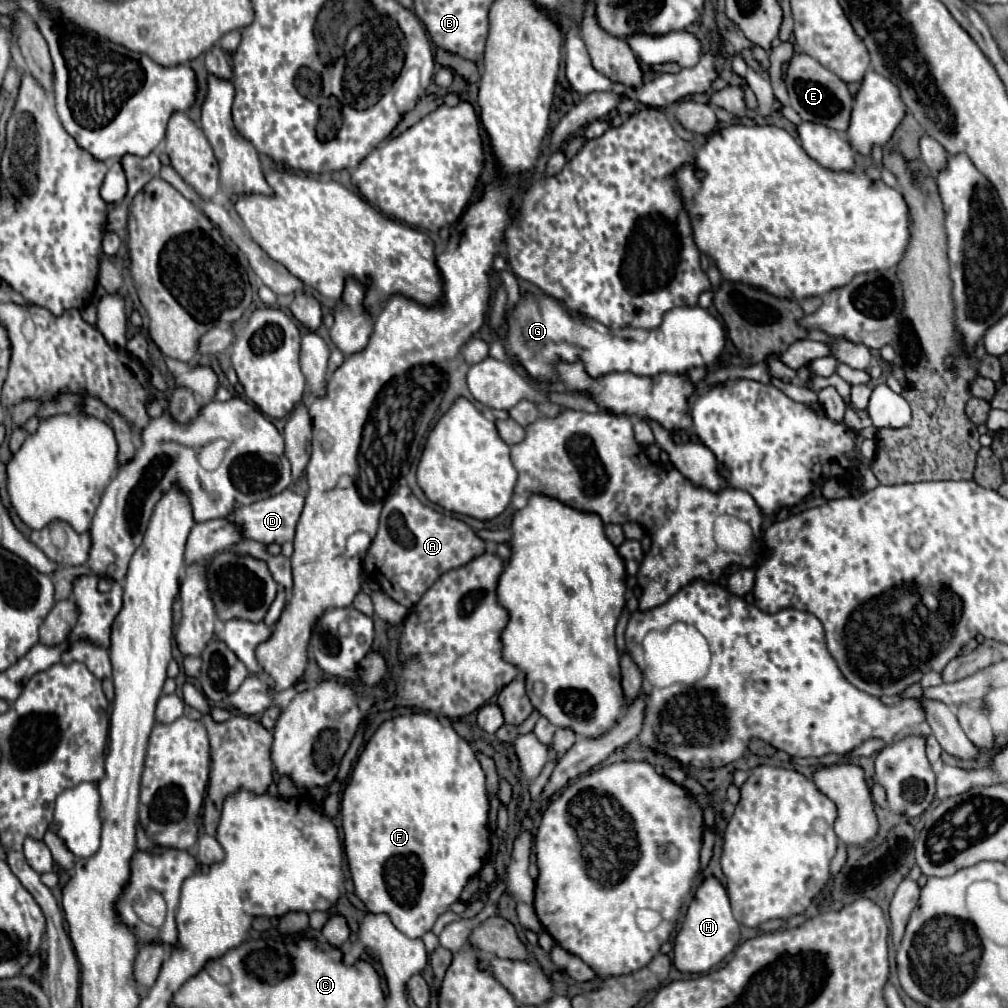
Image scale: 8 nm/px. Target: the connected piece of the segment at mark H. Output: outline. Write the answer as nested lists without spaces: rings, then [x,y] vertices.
[[[714,876],[704,878],[704,882],[696,890],[694,900],[688,906],[682,928],[676,934],[674,966],[686,974],[710,972],[714,966],[718,966],[736,948],[738,940],[740,940],[740,924],[736,922],[734,914],[732,914],[726,888]]]

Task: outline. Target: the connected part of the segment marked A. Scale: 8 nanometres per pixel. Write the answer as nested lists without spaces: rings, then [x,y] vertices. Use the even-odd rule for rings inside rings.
[[[400,486],[400,490],[384,502],[378,534],[364,558],[364,572],[374,578],[392,600],[412,608],[444,572],[460,568],[484,552],[486,542],[466,522],[436,512],[422,504],[408,486]]]

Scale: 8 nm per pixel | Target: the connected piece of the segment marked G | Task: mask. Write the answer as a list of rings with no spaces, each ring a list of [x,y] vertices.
[[[526,294],[524,300],[508,314],[508,334],[504,334],[500,330],[500,338],[504,340],[508,358],[516,356],[520,360],[520,364],[530,372],[530,376],[534,380],[544,378],[550,380],[554,378],[554,362],[560,358],[564,362],[574,362],[576,358],[580,358],[586,364],[586,372],[590,376],[602,376],[608,372],[634,372],[638,376],[656,376],[660,372],[670,372],[670,374],[682,374],[688,372],[696,366],[710,366],[718,360],[718,356],[722,354],[724,346],[726,346],[726,332],[724,326],[718,318],[714,318],[708,310],[700,308],[700,306],[682,306],[682,308],[672,308],[666,316],[660,328],[654,328],[648,332],[648,338],[638,342],[638,340],[626,340],[620,334],[608,330],[608,328],[594,328],[590,324],[582,324],[576,322],[574,318],[570,318],[568,310],[554,298],[550,296],[532,296]]]

